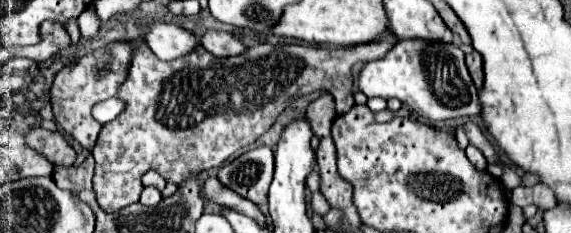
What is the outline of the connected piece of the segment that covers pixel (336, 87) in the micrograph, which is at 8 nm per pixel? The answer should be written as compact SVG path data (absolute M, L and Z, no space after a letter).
M385 36L379 42L331 50L301 44L261 44L261 54L245 50L235 58L215 58L199 46L171 64L159 60L147 44L139 44L129 76L117 94L127 102L127 108L103 126L91 152L97 164L93 188L99 206L105 212L119 212L139 202L141 176L149 170L157 170L167 182L179 186L193 174L221 166L229 154L263 136L287 104L315 90L331 92L337 114L345 114L355 104L351 66L357 60L379 60L395 42L395 36Z

